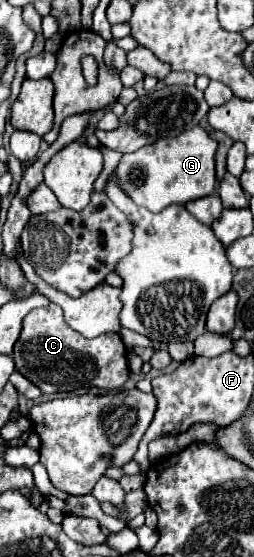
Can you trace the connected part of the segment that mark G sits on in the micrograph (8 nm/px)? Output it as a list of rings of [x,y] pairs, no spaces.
[[[203,127],[189,129],[177,137],[157,139],[139,151],[123,155],[117,165],[117,175],[123,189],[133,197],[133,201],[149,211],[161,211],[171,203],[185,205],[197,197],[205,197],[215,189],[215,151],[217,141],[209,137]]]

